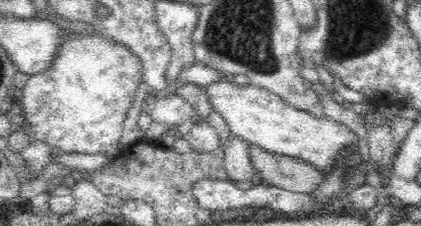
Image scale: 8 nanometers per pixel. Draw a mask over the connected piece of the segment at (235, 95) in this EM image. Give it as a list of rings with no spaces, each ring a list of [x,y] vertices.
[[[223,76],[209,84],[205,91],[212,110],[222,117],[234,137],[271,153],[298,158],[321,171],[333,168],[339,162],[342,148],[356,145],[357,136],[346,126],[326,116],[318,119],[300,111],[268,89],[255,87],[244,80]]]

